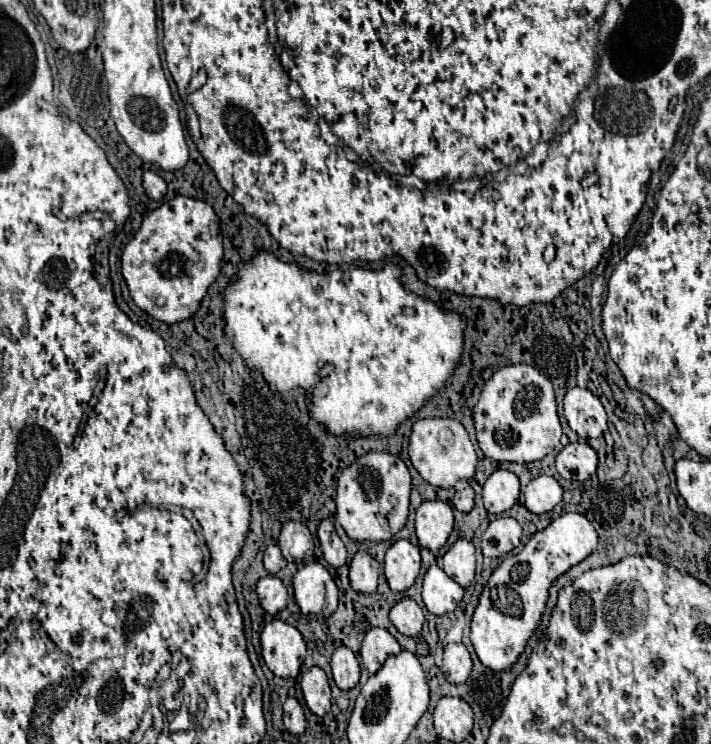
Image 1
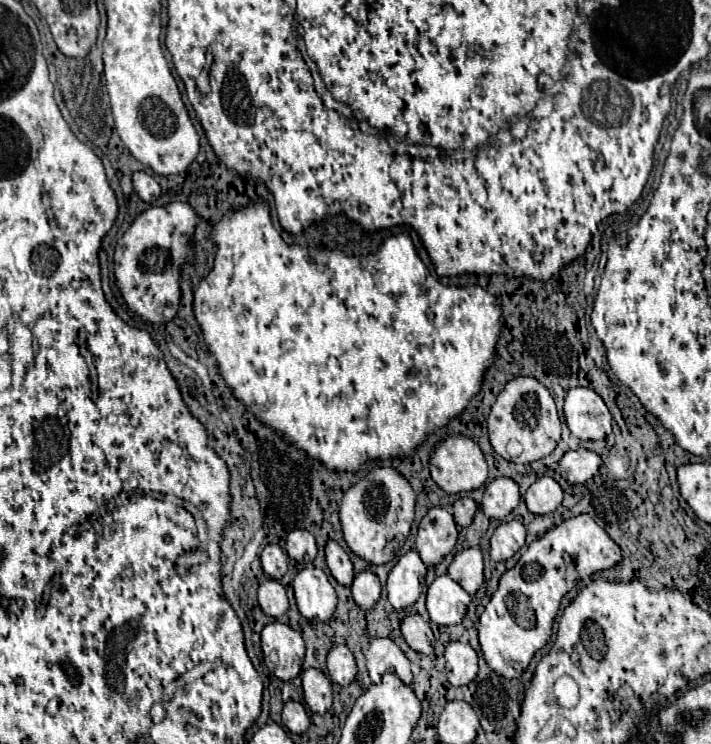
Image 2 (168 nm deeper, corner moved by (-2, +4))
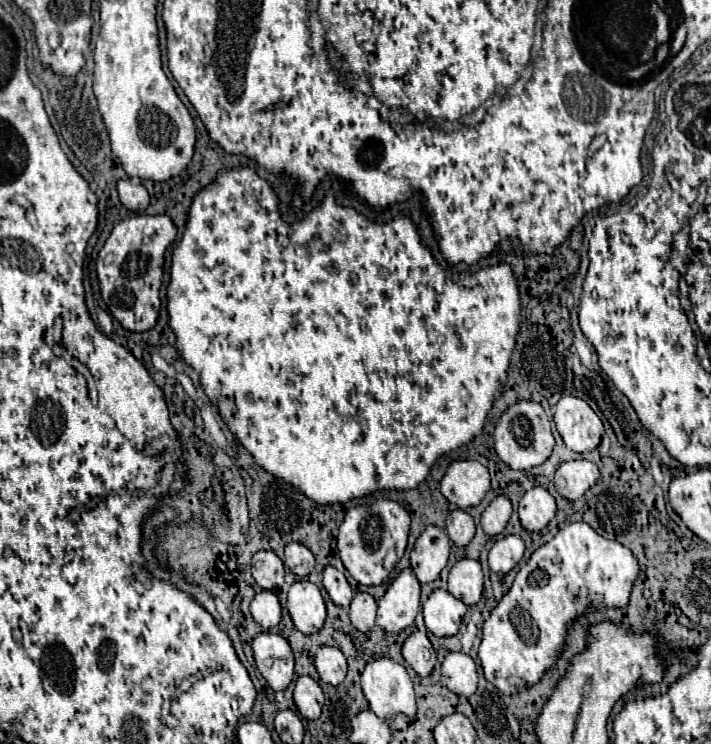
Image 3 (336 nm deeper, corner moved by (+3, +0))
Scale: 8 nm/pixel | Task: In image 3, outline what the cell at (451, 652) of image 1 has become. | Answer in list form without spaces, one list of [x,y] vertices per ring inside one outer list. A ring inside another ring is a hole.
[[[449,651],[441,663],[441,681],[455,695],[473,695],[477,691],[477,669],[463,651]]]

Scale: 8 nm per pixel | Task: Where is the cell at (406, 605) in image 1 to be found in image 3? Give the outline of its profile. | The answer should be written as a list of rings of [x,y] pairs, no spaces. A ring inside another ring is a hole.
[[[413,631],[405,639],[403,657],[405,657],[407,665],[411,665],[415,669],[415,673],[419,673],[421,677],[427,677],[433,671],[433,665],[437,661],[431,641],[421,631]]]

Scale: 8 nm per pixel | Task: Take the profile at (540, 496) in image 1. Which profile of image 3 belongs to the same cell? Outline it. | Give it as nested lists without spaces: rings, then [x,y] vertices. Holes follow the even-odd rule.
[[[545,487],[529,489],[519,501],[519,519],[527,531],[541,531],[555,517],[555,499]]]

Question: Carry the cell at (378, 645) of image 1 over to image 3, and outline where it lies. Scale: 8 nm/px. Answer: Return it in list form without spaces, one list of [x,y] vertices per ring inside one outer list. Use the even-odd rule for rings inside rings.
[[[377,657],[369,661],[361,675],[361,687],[369,707],[381,719],[391,719],[397,713],[415,715],[415,691],[407,669],[395,659]]]

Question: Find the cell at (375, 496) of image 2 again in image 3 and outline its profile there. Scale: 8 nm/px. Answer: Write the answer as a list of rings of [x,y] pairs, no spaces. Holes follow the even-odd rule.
[[[377,499],[371,505],[357,505],[345,513],[337,535],[337,547],[345,569],[355,577],[357,583],[381,585],[389,577],[395,563],[405,553],[409,523],[411,519],[407,509],[391,499]]]

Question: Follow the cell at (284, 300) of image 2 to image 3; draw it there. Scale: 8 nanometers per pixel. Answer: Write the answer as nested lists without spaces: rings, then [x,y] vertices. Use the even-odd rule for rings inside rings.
[[[239,167],[239,169],[231,169],[231,171],[221,171],[217,181],[213,185],[209,185],[207,189],[199,191],[193,199],[193,205],[189,209],[189,219],[187,219],[187,229],[179,241],[179,245],[175,247],[173,251],[173,265],[171,265],[171,283],[169,283],[169,289],[167,289],[167,297],[169,297],[169,303],[167,303],[167,311],[169,311],[169,327],[175,331],[177,335],[177,347],[181,351],[181,357],[199,373],[199,379],[205,387],[205,395],[211,399],[211,403],[219,403],[219,399],[225,399],[225,397],[233,397],[235,403],[237,403],[237,413],[227,421],[229,429],[237,435],[237,439],[247,447],[247,451],[253,455],[253,459],[267,471],[271,471],[275,477],[281,477],[283,481],[291,483],[293,487],[297,487],[301,493],[305,493],[309,499],[317,501],[317,503],[345,503],[353,497],[363,497],[363,495],[369,495],[373,493],[375,489],[413,489],[417,487],[421,481],[425,481],[425,477],[429,475],[433,463],[445,453],[445,451],[451,451],[451,449],[457,449],[457,447],[463,447],[467,445],[477,433],[481,433],[483,429],[483,423],[485,423],[485,417],[493,405],[495,399],[501,397],[503,393],[503,387],[505,387],[505,381],[507,381],[507,367],[509,367],[509,361],[511,361],[511,351],[513,351],[513,345],[515,345],[515,337],[517,337],[517,331],[519,331],[519,289],[517,289],[517,283],[515,283],[515,277],[511,273],[511,267],[509,265],[497,265],[497,267],[487,267],[487,269],[481,269],[481,277],[477,279],[477,285],[467,289],[467,287],[459,287],[455,285],[453,281],[449,281],[445,277],[445,271],[437,265],[437,261],[433,259],[431,251],[421,243],[419,239],[419,233],[415,229],[415,225],[409,221],[409,217],[403,217],[399,215],[397,219],[393,219],[391,223],[387,225],[377,225],[377,223],[371,223],[367,221],[363,215],[359,215],[355,209],[349,209],[349,207],[339,207],[335,203],[335,197],[333,193],[327,193],[325,201],[321,203],[321,207],[313,209],[313,213],[309,213],[307,217],[303,218],[301,223],[297,225],[285,225],[281,221],[280,211],[277,211],[277,197],[275,193],[271,191],[269,183],[263,181],[261,177],[257,177],[257,173],[249,167]]]

